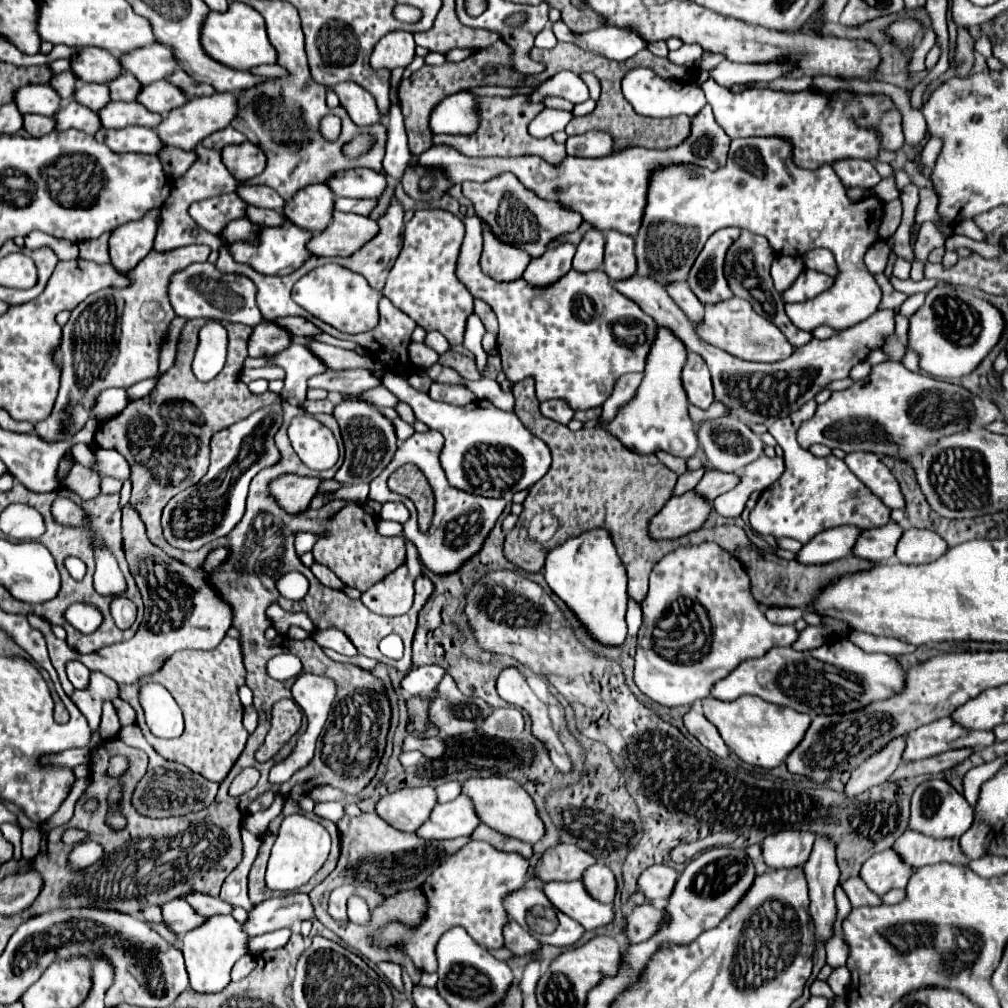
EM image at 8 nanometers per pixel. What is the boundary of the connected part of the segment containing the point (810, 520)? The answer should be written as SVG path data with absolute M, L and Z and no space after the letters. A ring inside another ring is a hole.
M810 400L798 412L774 422L768 428L768 432L784 450L786 470L778 478L778 482L768 486L760 494L760 500L750 512L750 524L758 534L772 534L776 540L794 538L806 544L822 530L846 524L854 524L862 530L868 530L884 526L890 520L890 508L882 506L882 502L878 502L878 498L870 494L870 490L866 490L866 486L862 486L862 482L858 482L854 474L850 474L844 460L836 458L834 454L826 458L816 458L798 444L797 430L802 422L806 422L806 418L814 416L814 412L816 402Z

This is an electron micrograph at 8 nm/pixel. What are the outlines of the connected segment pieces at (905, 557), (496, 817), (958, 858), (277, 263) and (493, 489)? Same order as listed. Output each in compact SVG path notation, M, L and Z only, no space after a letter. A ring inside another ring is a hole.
M910 528L904 532L896 548L896 558L902 564L928 564L948 550L946 540L926 528Z
M500 776L474 777L464 782L462 792L472 798L480 820L484 824L488 824L490 828L494 828L502 834L508 834L510 838L528 842L528 844L536 844L546 834L544 822L538 816L538 808L534 804L532 796L516 780Z
M906 830L892 848L908 866L912 866L912 870L938 862L950 862L960 866L968 866L970 862L960 850L958 840L936 840L914 830Z
M294 224L288 226L278 226L278 228L262 228L260 232L260 246L250 246L244 242L234 242L230 246L232 256L236 262L244 262L250 264L252 268L256 268L262 274L278 274L278 276L286 276L294 270L298 270L302 266L302 262L306 262L306 258L312 258L306 244L310 242L312 232L298 228Z
M392 370L382 376L382 384L414 410L416 420L438 430L446 438L440 460L450 486L478 496L506 498L510 502L514 492L530 488L548 472L552 462L548 446L530 434L514 412L504 412L488 400L474 400L466 406L436 402L428 394L414 390Z

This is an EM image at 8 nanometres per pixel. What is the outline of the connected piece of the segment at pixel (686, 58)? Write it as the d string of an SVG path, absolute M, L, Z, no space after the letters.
M686 44L680 50L668 54L670 62L686 66L686 68L692 68L692 70L700 68L700 58L702 58L702 48L696 46L696 44Z

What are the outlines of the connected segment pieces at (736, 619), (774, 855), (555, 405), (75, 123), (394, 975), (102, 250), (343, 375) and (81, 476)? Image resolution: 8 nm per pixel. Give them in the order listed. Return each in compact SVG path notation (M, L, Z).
M714 542L678 548L662 558L650 574L650 590L642 602L644 622L638 632L634 680L654 702L676 708L690 706L710 694L710 688L726 678L740 662L760 658L774 646L792 646L798 638L794 626L778 626L766 620L762 606L750 594L750 578L734 554Z
M782 830L772 834L762 844L764 862L770 868L796 868L802 866L814 844L812 832L798 832L798 830Z
M546 400L540 404L540 412L550 418L550 420L556 420L560 424L568 424L572 418L574 418L574 410L562 402L562 400Z
M74 100L70 104L66 104L64 108L60 108L54 118L56 118L56 130L76 128L86 134L96 134L102 128L98 114Z
M380 962L378 968L382 970L382 974L392 982L392 986L396 990L404 990L402 988L402 976L400 976L400 966L394 964L394 962Z
M110 232L102 234L102 236L96 238L96 240L80 242L80 244L78 244L78 248L80 248L80 258L92 260L92 262L98 262L98 264L106 264L106 262L108 262L108 238L110 238Z
M326 370L324 374L312 376L308 386L324 388L340 396L358 396L374 386L380 386L380 378L368 370Z
M74 462L68 474L62 478L62 488L72 490L82 500L92 500L100 494L100 476L94 470L88 470L82 464Z

